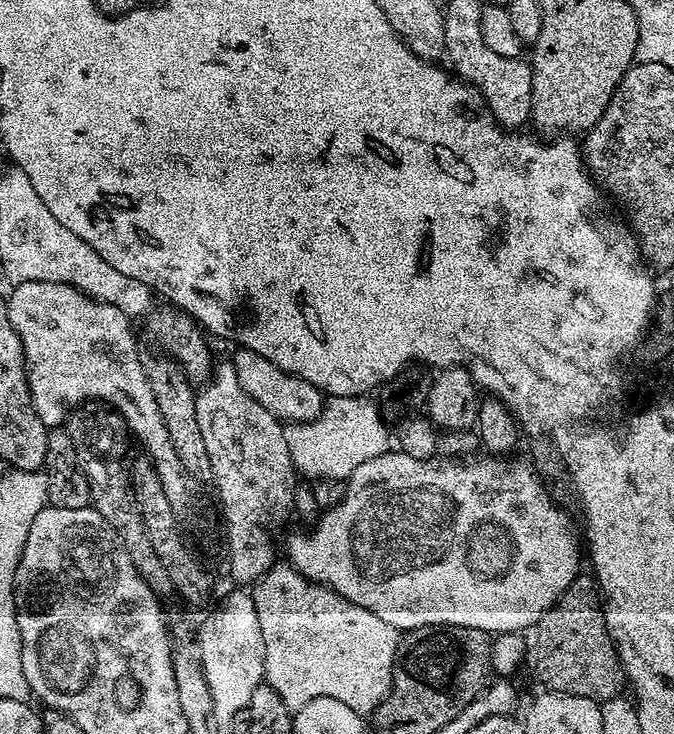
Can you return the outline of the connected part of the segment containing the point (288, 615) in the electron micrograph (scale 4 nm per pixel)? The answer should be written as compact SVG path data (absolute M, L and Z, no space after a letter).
M287 562L273 564L262 579L251 585L250 593L265 643L264 680L290 710L306 706L314 698L338 698L338 702L350 706L350 710L362 717L375 713L392 688L392 668L402 639L397 628L390 626L390 622L382 622L382 618L374 618L373 612L354 606L354 602L329 588L307 580Z

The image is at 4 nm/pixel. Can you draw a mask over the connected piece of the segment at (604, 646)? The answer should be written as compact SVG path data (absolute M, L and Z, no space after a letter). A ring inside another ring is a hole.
M580 574L573 580L556 605L536 624L536 676L549 692L574 694L603 702L621 695L626 688L624 668L610 638L602 597L591 575ZM585 575L585 576L584 576Z

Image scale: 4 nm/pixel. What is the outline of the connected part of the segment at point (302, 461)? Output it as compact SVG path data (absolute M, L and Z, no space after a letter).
M334 396L324 409L305 424L288 424L284 429L290 458L301 477L309 476L312 482L344 482L362 462L378 458L389 451L389 425L380 414L377 401L368 396Z

